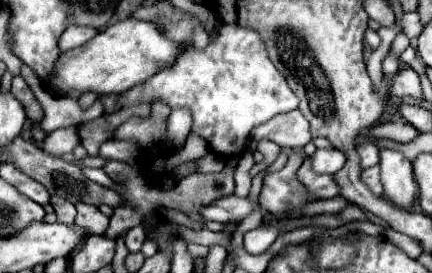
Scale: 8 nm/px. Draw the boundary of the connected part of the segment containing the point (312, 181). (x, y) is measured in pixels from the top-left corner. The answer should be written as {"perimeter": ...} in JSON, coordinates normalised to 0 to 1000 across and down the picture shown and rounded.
{"perimeter":[[[708,579],[704,601],[690,623],[690,659],[713,689],[718,718],[731,733],[745,725],[773,725],[787,718],[787,681],[778,674],[769,637],[731,637],[718,608],[718,586]]]}

